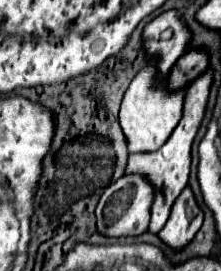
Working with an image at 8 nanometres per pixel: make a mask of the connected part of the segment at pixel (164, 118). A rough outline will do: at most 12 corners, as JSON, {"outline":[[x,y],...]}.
{"outline":[[153,57],[125,91],[129,153],[155,151],[181,119],[189,85],[171,91]]}

